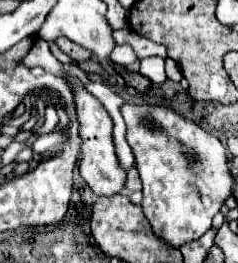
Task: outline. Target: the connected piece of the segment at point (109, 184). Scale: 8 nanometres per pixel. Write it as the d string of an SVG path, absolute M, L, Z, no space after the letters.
M61 76L71 84L71 90L75 94L75 108L77 108L77 120L79 120L79 136L81 136L81 162L79 162L79 172L81 178L89 184L89 188L97 196L113 196L121 192L125 186L125 170L119 166L115 150L113 150L113 138L111 138L111 116L103 108L103 104L87 92L85 84L75 78L75 76Z

